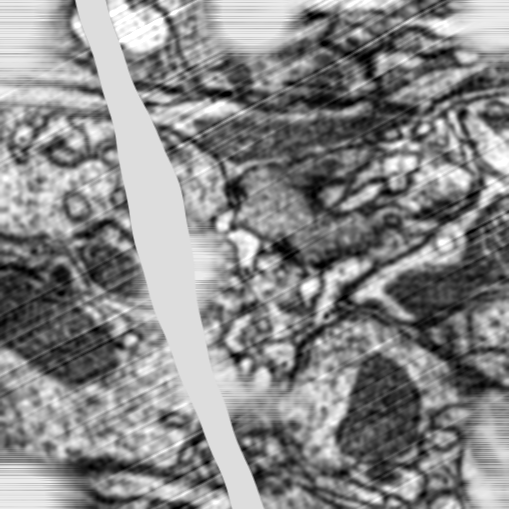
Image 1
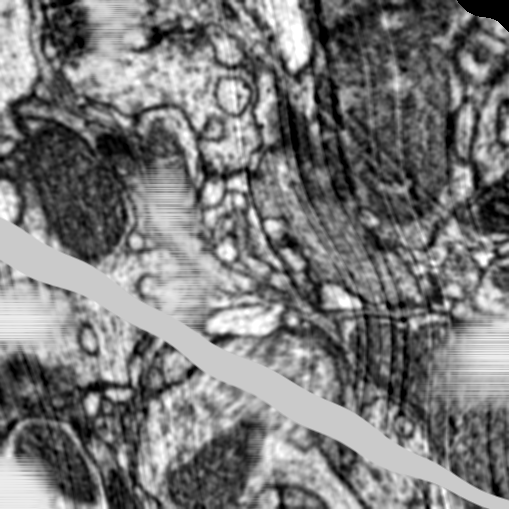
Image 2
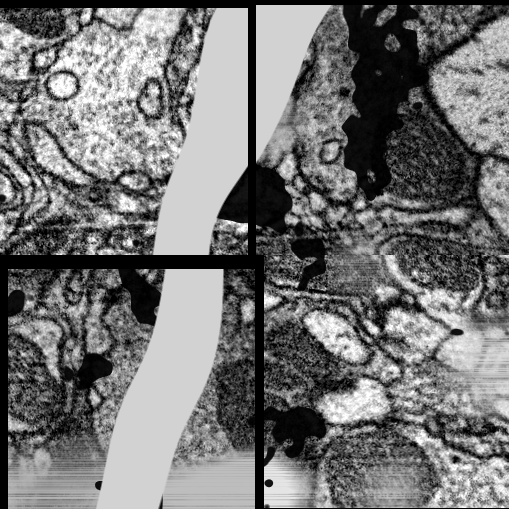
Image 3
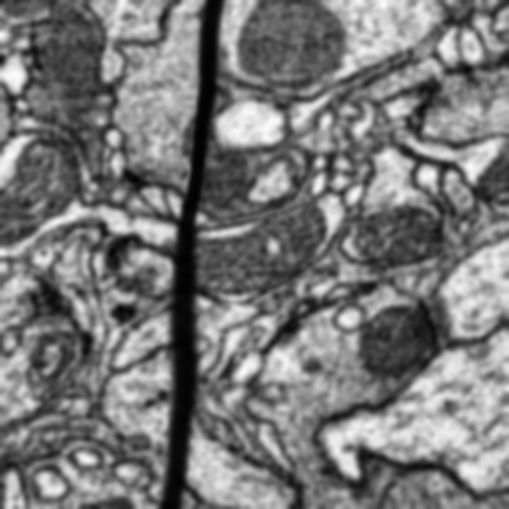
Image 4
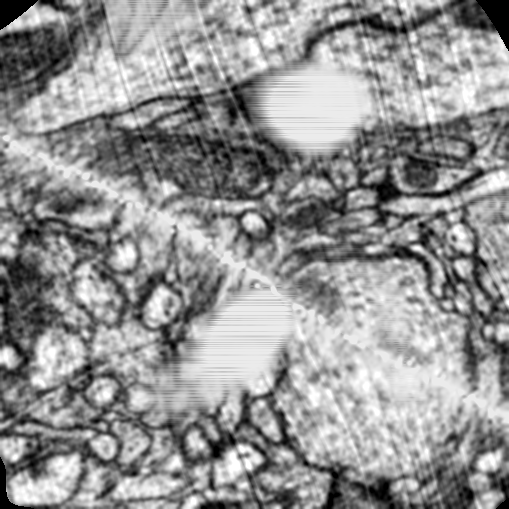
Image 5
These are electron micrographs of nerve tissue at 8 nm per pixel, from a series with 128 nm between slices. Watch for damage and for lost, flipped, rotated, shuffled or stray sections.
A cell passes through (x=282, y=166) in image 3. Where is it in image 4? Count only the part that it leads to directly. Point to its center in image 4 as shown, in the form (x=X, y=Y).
(x=248, y=369)

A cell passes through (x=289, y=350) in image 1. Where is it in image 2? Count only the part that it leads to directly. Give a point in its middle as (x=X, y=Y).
(x=175, y=366)

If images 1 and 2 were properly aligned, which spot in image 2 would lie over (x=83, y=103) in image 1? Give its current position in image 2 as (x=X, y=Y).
(x=235, y=24)

